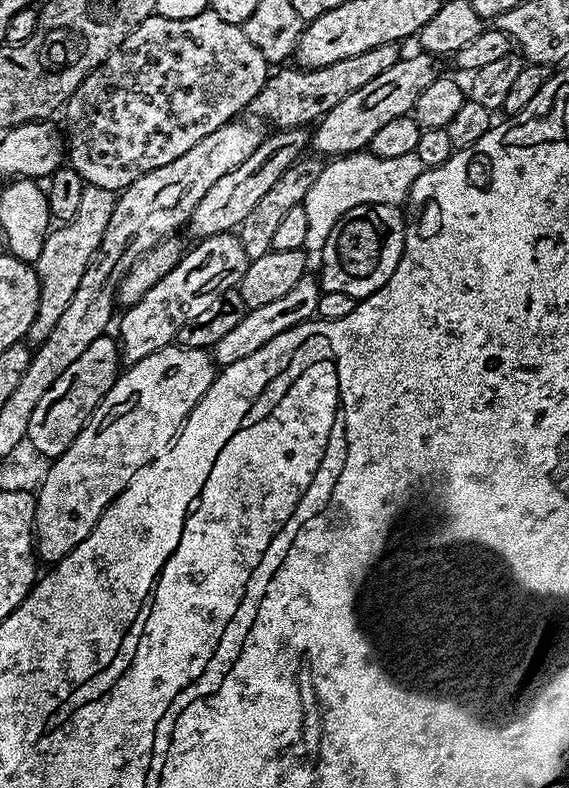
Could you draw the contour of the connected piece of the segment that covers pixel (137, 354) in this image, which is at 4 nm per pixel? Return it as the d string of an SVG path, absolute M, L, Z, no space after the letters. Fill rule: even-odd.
M235 231L206 236L196 242L189 252L187 249L181 255L170 274L154 282L154 286L134 302L134 306L123 309L118 335L121 357L133 365L169 347L188 319L209 308L218 299L218 294L226 294L226 290L239 285L242 274L246 274L248 269L248 262L246 250L242 250L242 242Z

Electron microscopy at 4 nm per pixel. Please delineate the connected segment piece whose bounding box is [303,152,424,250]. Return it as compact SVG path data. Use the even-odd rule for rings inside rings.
M415 152L396 158L378 158L371 154L349 154L325 163L322 174L310 186L303 206L306 210L306 242L304 248L317 247L330 234L332 227L344 217L346 210L363 204L399 205L424 171Z

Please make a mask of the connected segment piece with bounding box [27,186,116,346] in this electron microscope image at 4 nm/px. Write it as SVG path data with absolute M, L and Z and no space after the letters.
M85 186L75 218L53 227L45 236L41 253L34 263L36 277L40 283L40 297L38 314L27 334L27 339L33 345L38 346L47 338L50 330L54 330L58 318L62 318L66 306L70 306L70 298L74 298L74 290L78 290L82 282L82 274L86 274L86 266L102 242L114 205L116 205L116 196L110 190Z

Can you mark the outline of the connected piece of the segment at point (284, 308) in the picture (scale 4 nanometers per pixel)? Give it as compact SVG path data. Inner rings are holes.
M306 274L298 282L298 286L294 286L294 290L282 294L282 298L277 298L267 306L247 309L242 322L238 322L238 326L234 326L234 330L229 330L226 338L218 338L216 347L211 349L213 361L220 368L230 366L234 362L238 362L238 358L247 358L249 354L254 354L254 350L266 346L266 342L270 342L270 338L278 338L278 334L298 326L303 320L313 319L316 316L320 294L319 279L315 275Z

